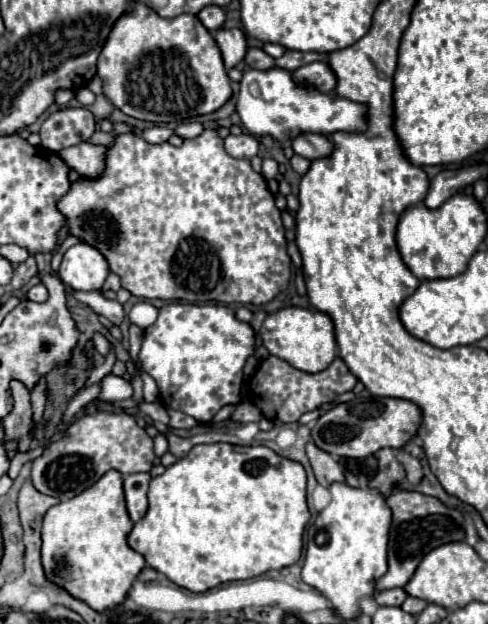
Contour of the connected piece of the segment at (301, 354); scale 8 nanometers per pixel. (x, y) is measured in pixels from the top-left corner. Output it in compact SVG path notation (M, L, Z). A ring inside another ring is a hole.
M284 307L276 313L270 313L260 327L260 337L264 347L272 355L288 361L300 371L324 371L324 367L328 367L336 359L334 325L332 319L320 311L310 311L304 307Z

